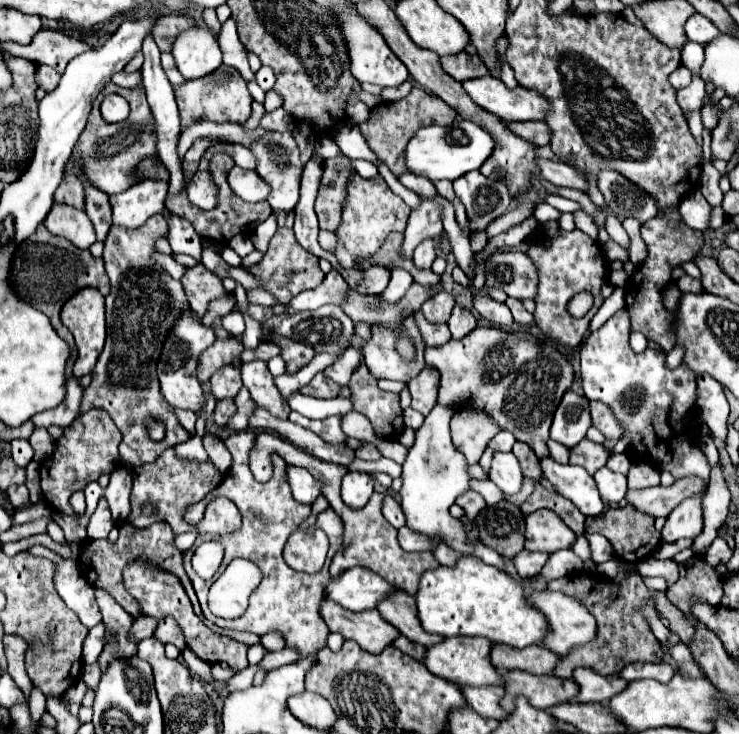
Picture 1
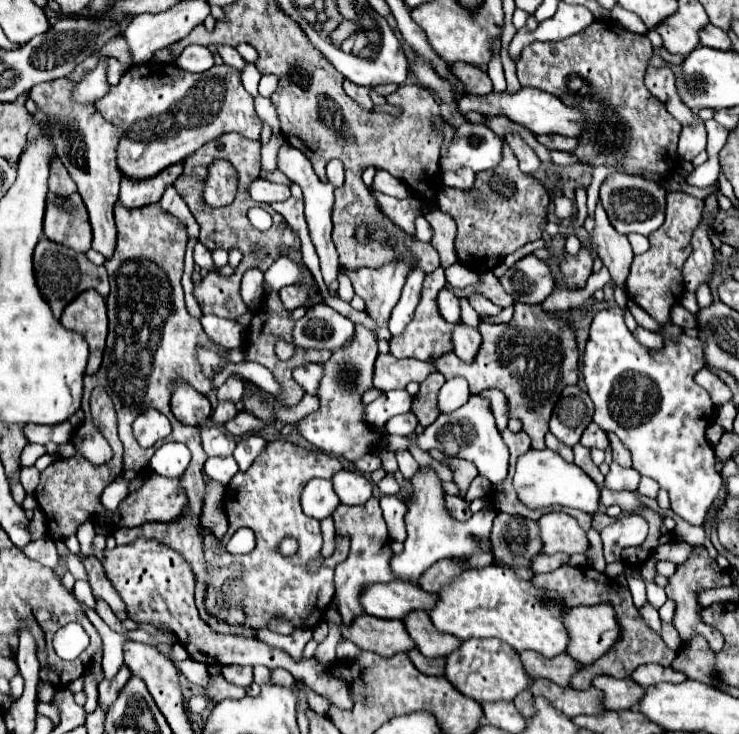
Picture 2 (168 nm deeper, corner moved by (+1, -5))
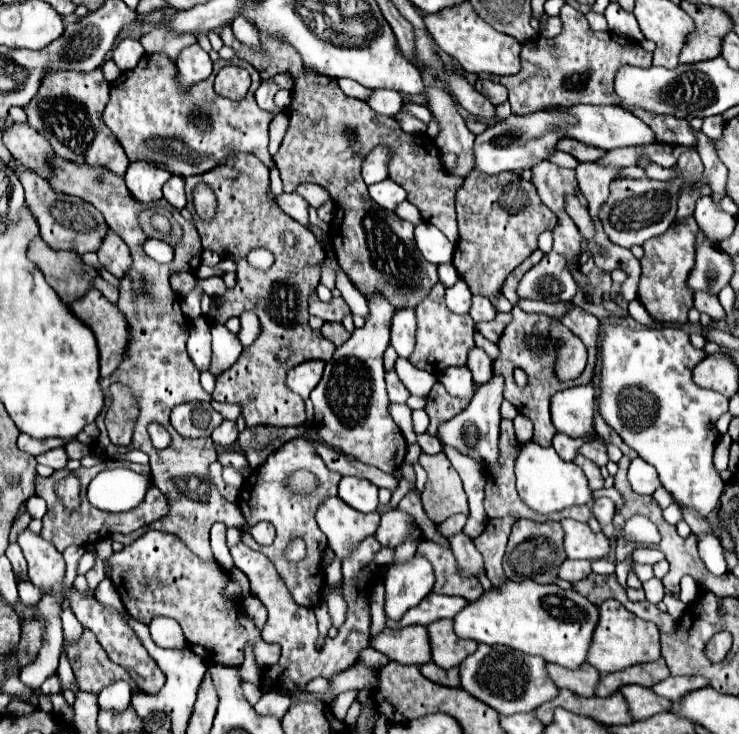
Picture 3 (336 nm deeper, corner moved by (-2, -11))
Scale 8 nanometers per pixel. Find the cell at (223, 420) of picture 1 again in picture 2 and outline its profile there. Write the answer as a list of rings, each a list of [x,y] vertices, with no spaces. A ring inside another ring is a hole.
[[[241,411],[241,413],[237,413],[235,419],[231,419],[231,421],[225,423],[225,429],[227,429],[231,435],[235,435],[235,437],[243,437],[243,435],[249,435],[249,433],[257,433],[257,431],[263,429],[265,425],[267,425],[265,421],[253,417],[253,415],[245,413],[245,411]]]

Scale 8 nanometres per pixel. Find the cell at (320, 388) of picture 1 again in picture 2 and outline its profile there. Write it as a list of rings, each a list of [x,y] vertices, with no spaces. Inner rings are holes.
[[[307,363],[293,369],[293,379],[311,395],[317,393],[321,375],[323,375],[323,365],[317,365],[317,363]]]

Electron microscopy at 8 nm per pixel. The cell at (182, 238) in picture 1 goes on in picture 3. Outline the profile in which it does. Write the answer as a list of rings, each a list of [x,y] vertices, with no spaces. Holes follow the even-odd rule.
[[[172,177],[166,185],[164,185],[164,199],[178,211],[182,211],[186,207],[186,193],[184,193],[184,179],[180,177]]]

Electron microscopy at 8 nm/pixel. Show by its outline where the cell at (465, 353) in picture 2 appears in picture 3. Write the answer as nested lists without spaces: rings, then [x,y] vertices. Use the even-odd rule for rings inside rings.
[[[480,347],[470,349],[466,365],[472,371],[474,383],[482,385],[482,383],[488,383],[492,379],[492,359],[488,355],[484,355],[484,351]]]

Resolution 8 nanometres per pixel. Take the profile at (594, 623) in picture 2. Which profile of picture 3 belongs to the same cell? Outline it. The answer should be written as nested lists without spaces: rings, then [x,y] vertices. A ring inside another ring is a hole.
[[[606,599],[598,607],[598,613],[600,613],[600,619],[596,623],[586,661],[592,667],[596,667],[602,675],[622,671],[622,669],[642,663],[642,661],[644,663],[656,661],[660,657],[660,631],[654,623],[636,617],[624,605],[620,605],[616,599]]]

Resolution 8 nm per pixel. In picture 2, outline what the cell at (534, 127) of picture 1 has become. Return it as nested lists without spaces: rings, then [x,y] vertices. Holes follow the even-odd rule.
[[[537,135],[537,141],[543,143],[547,149],[555,149],[555,151],[573,151],[573,149],[577,149],[577,139],[573,139],[573,137]]]

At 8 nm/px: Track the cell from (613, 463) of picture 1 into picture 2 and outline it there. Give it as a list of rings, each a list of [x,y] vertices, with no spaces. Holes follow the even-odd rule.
[[[607,433],[607,437],[609,437],[609,445],[613,449],[613,461],[617,461],[621,467],[629,467],[631,465],[629,449],[625,451],[625,445],[621,445],[621,441],[613,433]]]

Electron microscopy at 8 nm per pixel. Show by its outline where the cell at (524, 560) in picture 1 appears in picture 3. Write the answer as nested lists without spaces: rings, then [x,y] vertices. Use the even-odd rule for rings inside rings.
[[[566,559],[560,567],[558,567],[558,577],[566,579],[566,581],[578,581],[584,579],[584,575],[588,575],[590,569],[590,561],[582,561],[582,559]]]

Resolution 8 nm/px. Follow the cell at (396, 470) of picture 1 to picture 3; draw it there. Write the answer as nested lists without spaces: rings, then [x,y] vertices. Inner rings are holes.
[[[328,497],[320,503],[316,511],[316,523],[320,531],[328,537],[328,545],[335,553],[335,559],[324,571],[326,583],[336,583],[342,579],[341,563],[348,555],[348,547],[360,543],[360,539],[372,535],[378,527],[380,515],[360,513],[348,507],[340,497]]]

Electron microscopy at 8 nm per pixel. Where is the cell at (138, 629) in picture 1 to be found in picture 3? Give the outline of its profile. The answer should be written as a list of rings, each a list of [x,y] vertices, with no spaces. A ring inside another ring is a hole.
[[[114,681],[112,685],[104,687],[98,695],[98,705],[100,709],[112,709],[112,711],[122,711],[130,705],[130,685],[126,681]]]

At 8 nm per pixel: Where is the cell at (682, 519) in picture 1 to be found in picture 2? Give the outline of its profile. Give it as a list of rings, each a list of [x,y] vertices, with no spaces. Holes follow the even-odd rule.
[[[613,307],[613,309],[603,309],[603,311],[599,311],[599,313],[593,317],[591,331],[589,331],[589,339],[587,339],[587,347],[585,347],[585,357],[583,357],[583,375],[585,375],[585,383],[587,383],[587,393],[591,391],[589,397],[591,397],[593,405],[595,405],[593,421],[595,421],[603,431],[615,433],[615,435],[621,439],[621,443],[623,443],[623,445],[631,451],[631,455],[633,455],[633,467],[635,467],[641,475],[655,479],[655,481],[669,493],[669,497],[671,497],[671,509],[673,509],[679,517],[683,517],[687,523],[691,523],[691,525],[703,525],[703,523],[705,523],[707,513],[709,513],[709,507],[711,507],[711,503],[715,501],[715,497],[719,495],[719,491],[721,491],[721,487],[723,487],[723,479],[721,479],[721,475],[719,475],[719,473],[715,471],[715,467],[713,467],[713,461],[715,461],[713,447],[711,447],[709,441],[705,439],[705,429],[707,429],[707,425],[709,425],[709,419],[713,419],[713,415],[715,415],[715,405],[713,405],[709,393],[707,393],[705,389],[701,389],[701,387],[693,381],[693,375],[695,375],[701,367],[705,367],[705,353],[703,353],[703,347],[705,347],[705,345],[701,345],[701,339],[699,339],[699,337],[695,339],[695,337],[689,337],[689,335],[681,333],[681,337],[677,337],[677,339],[665,339],[661,349],[649,349],[649,347],[641,345],[641,343],[635,339],[635,335],[627,329],[627,325],[625,325],[625,321],[623,321],[623,309]]]

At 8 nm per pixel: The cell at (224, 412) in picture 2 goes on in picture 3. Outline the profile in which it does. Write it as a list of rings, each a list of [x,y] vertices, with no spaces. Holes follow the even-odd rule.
[[[224,419],[220,427],[216,427],[212,431],[212,441],[218,443],[220,447],[230,447],[238,437],[238,427],[236,427],[236,421],[230,421],[230,419]]]

